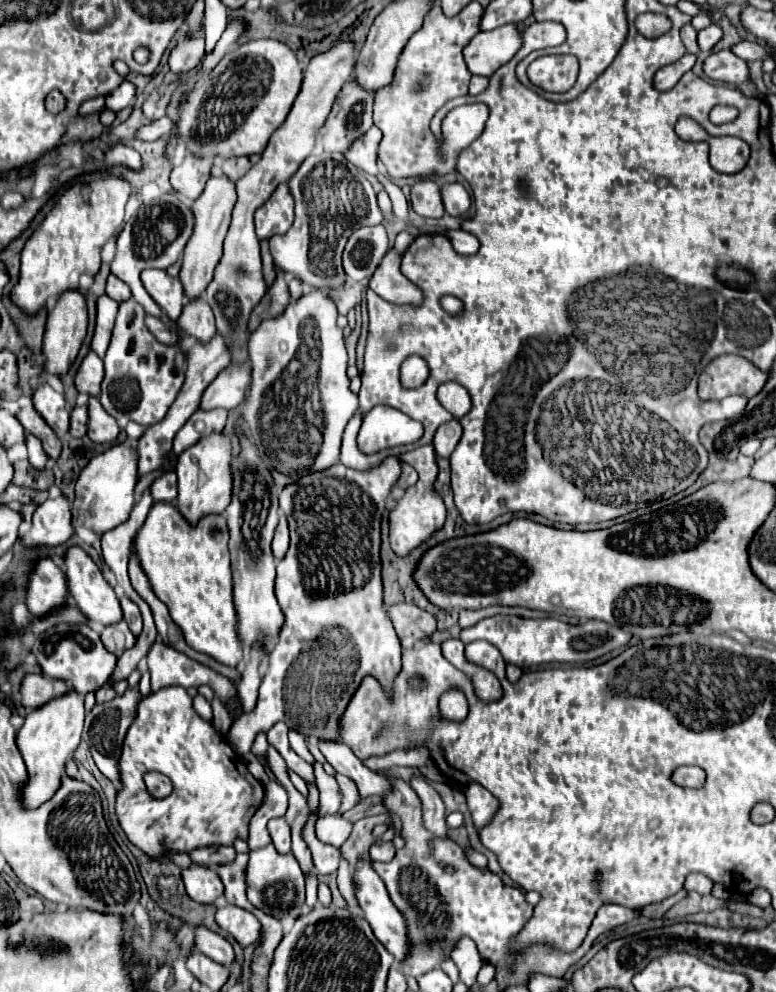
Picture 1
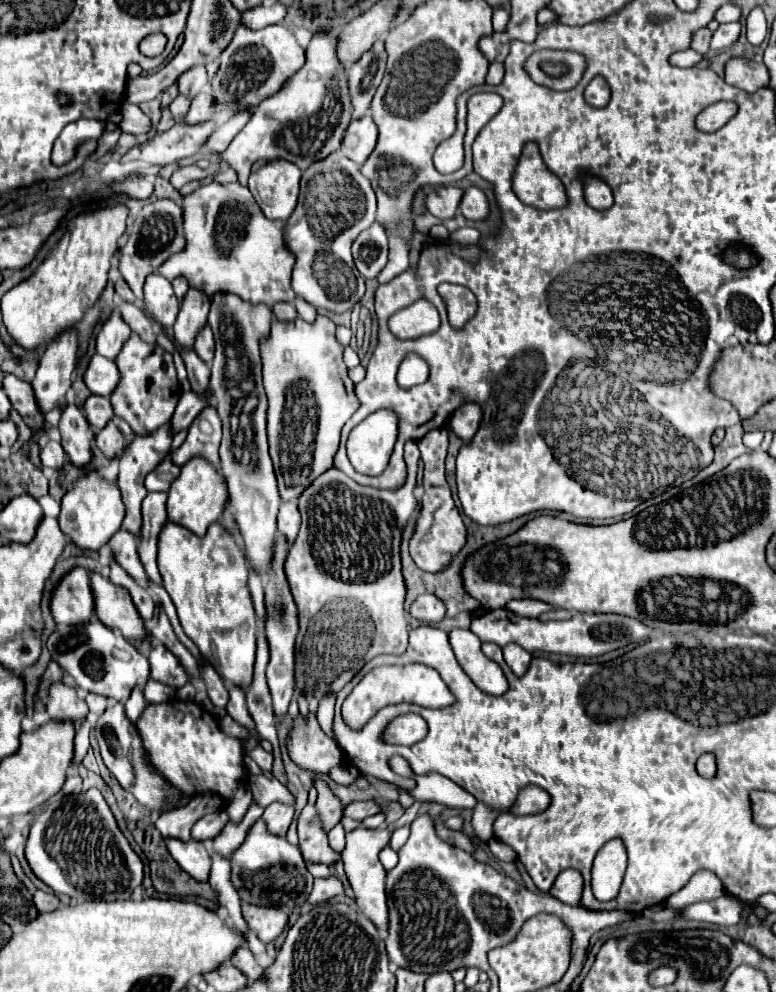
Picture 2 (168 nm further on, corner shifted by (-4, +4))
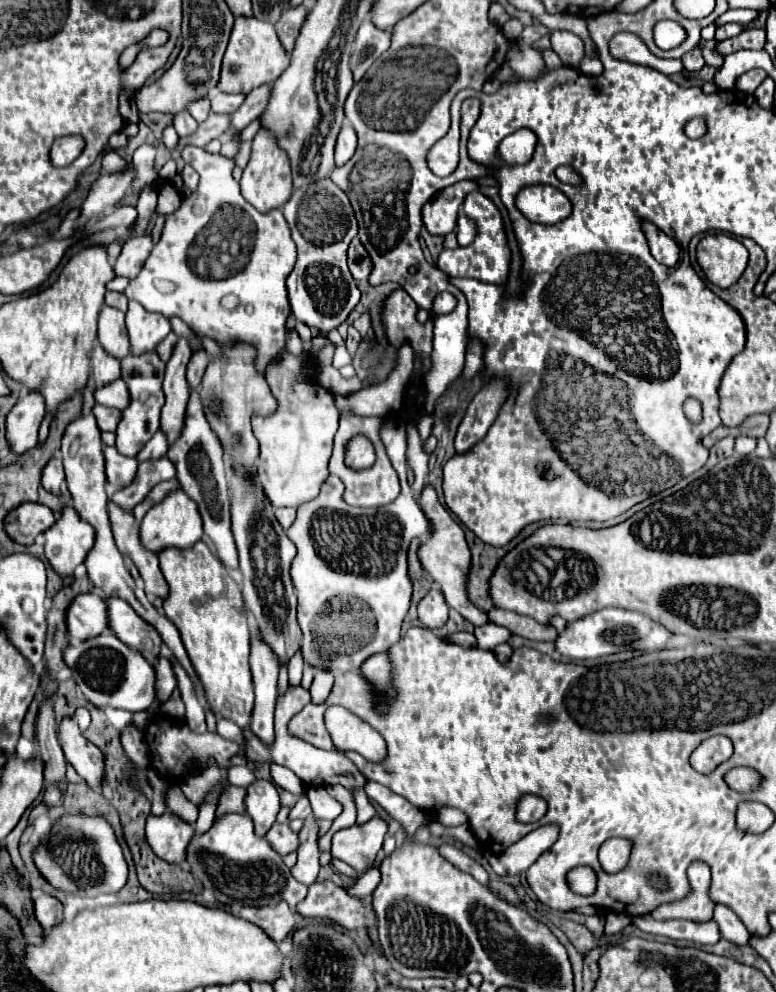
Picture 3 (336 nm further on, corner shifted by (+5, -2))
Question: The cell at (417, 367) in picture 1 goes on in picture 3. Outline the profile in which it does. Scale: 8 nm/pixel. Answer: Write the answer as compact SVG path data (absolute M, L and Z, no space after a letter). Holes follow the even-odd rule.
M405 341L397 364L385 378L385 382L359 390L353 396L335 394L335 406L339 406L339 412L349 408L359 416L383 416L391 412L397 414L403 408L405 390L413 372L413 357L414 351L409 342Z

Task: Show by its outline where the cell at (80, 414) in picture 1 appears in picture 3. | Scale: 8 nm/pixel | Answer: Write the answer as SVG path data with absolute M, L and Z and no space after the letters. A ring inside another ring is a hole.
M95 404L93 406L93 416L95 416L97 426L99 426L101 432L105 432L105 430L115 432L117 422L121 418L121 412L119 410L113 410L113 408L107 408L107 406L101 406L101 404Z

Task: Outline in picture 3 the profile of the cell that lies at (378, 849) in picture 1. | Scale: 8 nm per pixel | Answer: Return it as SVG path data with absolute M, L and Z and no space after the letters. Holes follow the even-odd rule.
M373 866L373 868L369 868L367 872L363 872L363 874L359 876L359 880L357 880L353 886L349 886L347 892L353 897L367 898L367 896L372 895L380 880L381 874L379 868Z

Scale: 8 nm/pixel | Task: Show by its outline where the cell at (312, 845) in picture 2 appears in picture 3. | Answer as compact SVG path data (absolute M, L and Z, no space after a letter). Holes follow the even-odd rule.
M275 824L265 838L273 846L273 850L277 850L281 856L299 850L299 836L287 824Z

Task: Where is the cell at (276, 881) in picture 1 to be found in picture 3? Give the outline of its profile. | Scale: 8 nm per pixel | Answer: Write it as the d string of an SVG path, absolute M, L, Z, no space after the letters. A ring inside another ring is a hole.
M247 814L215 818L207 834L193 836L193 842L189 842L187 862L203 880L203 886L211 890L221 904L239 902L243 906L273 906L285 900L295 908L307 896L307 886L293 878L283 856L277 854L265 838L255 836L253 822Z

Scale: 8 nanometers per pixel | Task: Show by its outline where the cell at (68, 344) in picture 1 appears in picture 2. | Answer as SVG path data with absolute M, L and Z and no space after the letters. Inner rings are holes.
M70 330L58 336L42 352L36 378L32 380L34 396L38 400L38 408L42 414L58 408L64 400L72 384L72 372L76 368L76 346L76 330Z

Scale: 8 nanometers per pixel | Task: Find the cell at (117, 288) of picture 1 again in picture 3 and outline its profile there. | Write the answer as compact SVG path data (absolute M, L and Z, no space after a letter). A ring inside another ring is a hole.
M107 292L105 294L105 304L113 306L113 308L117 308L121 312L127 310L127 298L125 298L125 294L119 294L119 292Z

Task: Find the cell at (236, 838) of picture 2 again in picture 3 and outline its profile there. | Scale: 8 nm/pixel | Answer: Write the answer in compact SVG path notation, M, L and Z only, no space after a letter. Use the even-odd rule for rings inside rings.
M229 786L217 804L215 816L225 816L225 814L245 814L245 788Z

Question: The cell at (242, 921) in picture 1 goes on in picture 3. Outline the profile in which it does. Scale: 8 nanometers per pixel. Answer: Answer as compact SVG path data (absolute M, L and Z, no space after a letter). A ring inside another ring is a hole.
M279 902L277 906L261 906L261 908L241 908L239 916L247 922L259 926L271 940L277 944L285 940L287 934L295 928L295 914L287 906L287 902Z

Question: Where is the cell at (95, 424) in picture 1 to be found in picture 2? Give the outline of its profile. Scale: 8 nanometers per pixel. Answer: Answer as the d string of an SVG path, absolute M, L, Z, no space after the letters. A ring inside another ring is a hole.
M112 422L112 424L108 424L104 430L100 430L96 434L96 446L102 450L102 454L106 458L118 458L126 450L126 440L120 434L118 426Z

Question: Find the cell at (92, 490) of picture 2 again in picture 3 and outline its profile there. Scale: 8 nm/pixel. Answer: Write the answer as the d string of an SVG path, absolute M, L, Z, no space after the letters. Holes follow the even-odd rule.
M65 506L55 524L45 530L45 556L57 574L69 576L95 544L95 528L73 506Z

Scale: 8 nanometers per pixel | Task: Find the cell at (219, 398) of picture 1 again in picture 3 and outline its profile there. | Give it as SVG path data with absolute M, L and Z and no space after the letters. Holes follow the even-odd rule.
M157 430L157 434L143 446L143 450L137 454L137 460L143 462L143 460L153 460L153 458L161 458L165 456L165 452L169 450L169 442L167 442L167 436Z

